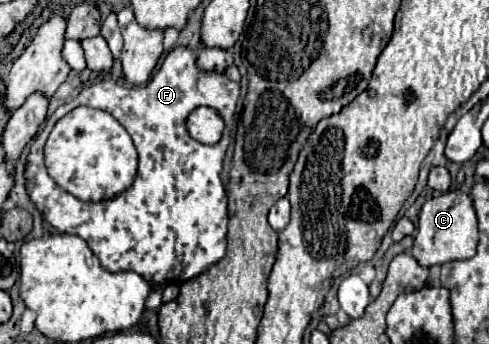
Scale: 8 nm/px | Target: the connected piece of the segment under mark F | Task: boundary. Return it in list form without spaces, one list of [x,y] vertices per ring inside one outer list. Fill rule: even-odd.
[[[182,45],[174,47],[166,55],[160,71],[156,75],[152,75],[152,79],[146,85],[144,83],[142,85],[124,85],[124,83],[116,83],[112,79],[102,79],[98,83],[92,83],[92,85],[84,87],[74,101],[58,107],[52,113],[52,117],[46,119],[44,129],[36,135],[36,139],[30,147],[26,173],[24,173],[26,181],[28,181],[26,183],[28,195],[36,203],[36,207],[40,209],[44,219],[58,233],[70,233],[70,235],[82,237],[88,243],[88,247],[92,249],[92,253],[100,259],[100,263],[106,271],[136,271],[152,287],[166,287],[170,283],[182,285],[190,279],[196,279],[196,277],[204,275],[212,265],[222,261],[226,255],[226,225],[229,222],[228,199],[222,179],[220,179],[220,171],[222,171],[226,149],[232,142],[234,109],[236,109],[238,97],[240,97],[238,83],[232,83],[222,73],[200,69],[196,65],[196,51],[190,47],[182,47]],[[80,105],[108,111],[118,123],[124,125],[124,129],[130,133],[134,147],[138,151],[138,173],[134,177],[134,183],[126,191],[116,195],[114,199],[96,201],[96,203],[80,201],[74,195],[66,193],[62,187],[58,187],[56,181],[46,171],[46,165],[44,165],[46,137],[50,135],[52,127],[56,125],[56,121],[60,117],[64,117],[66,113],[70,113],[72,109],[76,109]],[[196,107],[212,107],[220,115],[224,115],[226,127],[224,127],[224,135],[218,143],[204,145],[190,137],[190,133],[186,129],[186,119]]]

